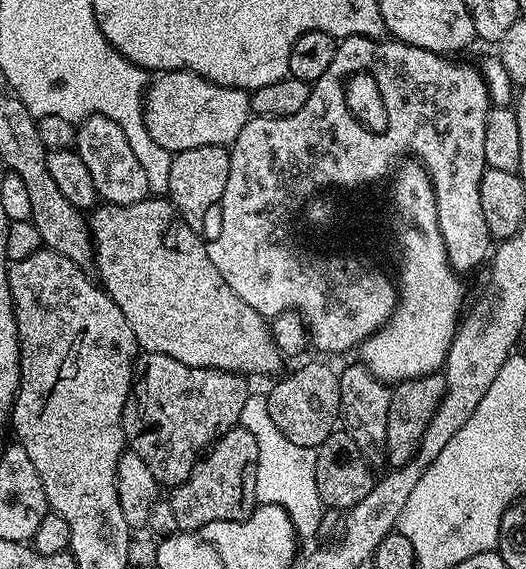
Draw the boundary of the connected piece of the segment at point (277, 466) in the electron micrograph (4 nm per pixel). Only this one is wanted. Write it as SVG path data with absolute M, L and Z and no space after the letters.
M250 393L243 401L243 413L239 424L259 445L259 461L255 473L255 497L258 504L279 505L291 517L293 527L302 540L318 537L321 530L323 504L319 489L315 485L316 450L312 447L295 445L279 433L275 421L271 421L271 412L267 409L267 394Z

